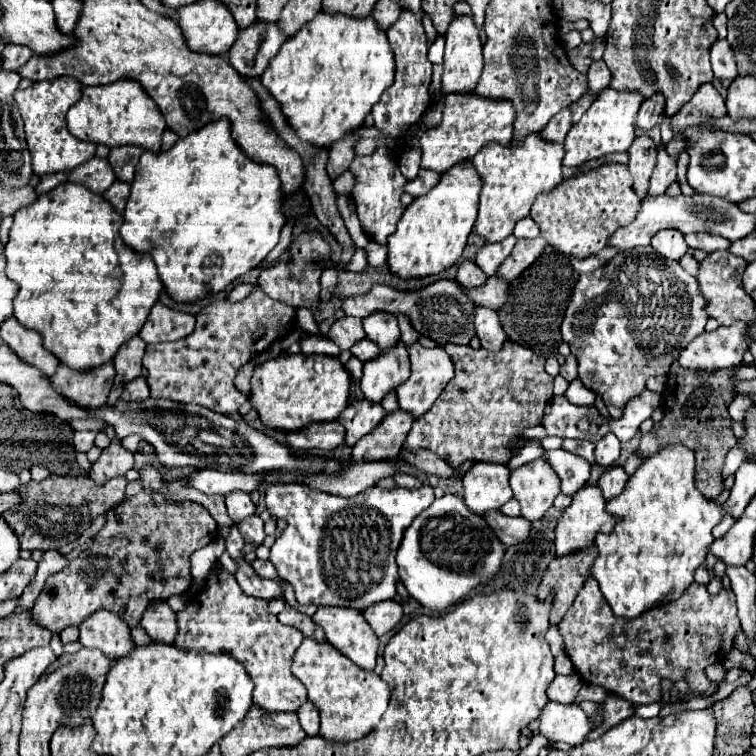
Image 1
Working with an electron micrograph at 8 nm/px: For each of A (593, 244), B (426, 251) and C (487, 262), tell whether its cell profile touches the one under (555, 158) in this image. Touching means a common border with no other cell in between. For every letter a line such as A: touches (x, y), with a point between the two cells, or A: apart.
A: touches (542, 193)
B: touches (478, 193)
C: touches (498, 241)

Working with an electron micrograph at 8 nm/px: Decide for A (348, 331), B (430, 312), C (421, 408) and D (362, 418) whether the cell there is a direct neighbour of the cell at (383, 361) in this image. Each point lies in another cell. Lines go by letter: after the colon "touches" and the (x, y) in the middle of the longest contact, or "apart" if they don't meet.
A: apart
B: apart
C: touches (410, 369)
D: touches (371, 402)

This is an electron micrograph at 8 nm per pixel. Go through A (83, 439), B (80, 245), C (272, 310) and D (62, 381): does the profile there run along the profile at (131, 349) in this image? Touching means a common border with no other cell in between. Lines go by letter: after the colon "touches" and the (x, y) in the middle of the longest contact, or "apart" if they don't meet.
A: apart
B: touches (122, 345)
C: touches (143, 355)
D: touches (115, 372)

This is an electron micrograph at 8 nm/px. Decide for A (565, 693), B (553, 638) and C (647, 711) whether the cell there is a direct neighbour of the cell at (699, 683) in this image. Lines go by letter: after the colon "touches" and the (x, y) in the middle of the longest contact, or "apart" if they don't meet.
A: touches (578, 677)
B: touches (561, 637)
C: touches (648, 703)

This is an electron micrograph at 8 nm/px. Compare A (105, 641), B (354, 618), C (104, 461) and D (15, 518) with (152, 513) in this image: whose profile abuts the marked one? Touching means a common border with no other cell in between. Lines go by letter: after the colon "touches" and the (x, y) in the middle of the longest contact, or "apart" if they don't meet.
A: touches (108, 611)
B: apart
C: apart
D: touches (115, 506)

